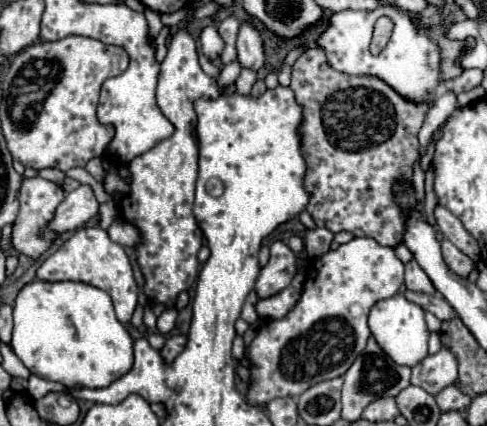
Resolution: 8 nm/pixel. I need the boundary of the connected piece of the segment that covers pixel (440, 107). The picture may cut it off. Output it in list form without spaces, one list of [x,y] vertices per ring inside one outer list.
[[[444,92],[442,96],[436,96],[436,98],[434,98],[434,102],[432,102],[428,114],[426,114],[426,120],[424,120],[422,128],[420,128],[420,134],[418,134],[420,146],[422,146],[422,148],[420,148],[420,154],[426,152],[432,134],[434,134],[436,128],[456,110],[456,106],[458,106],[458,104],[456,104],[456,94],[454,94],[454,92]]]

